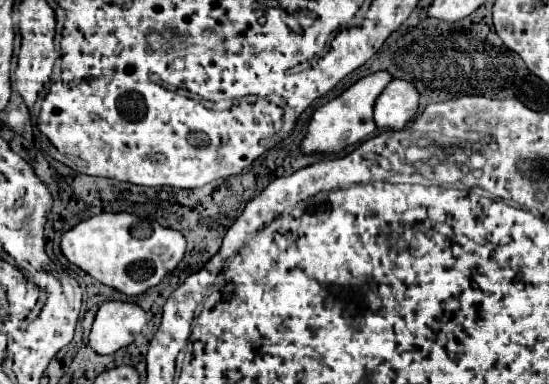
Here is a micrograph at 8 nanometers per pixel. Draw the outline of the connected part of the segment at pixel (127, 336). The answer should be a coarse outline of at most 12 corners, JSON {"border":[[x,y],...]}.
{"border":[[107,301],[89,333],[97,355],[131,345],[147,323],[139,305]]}

